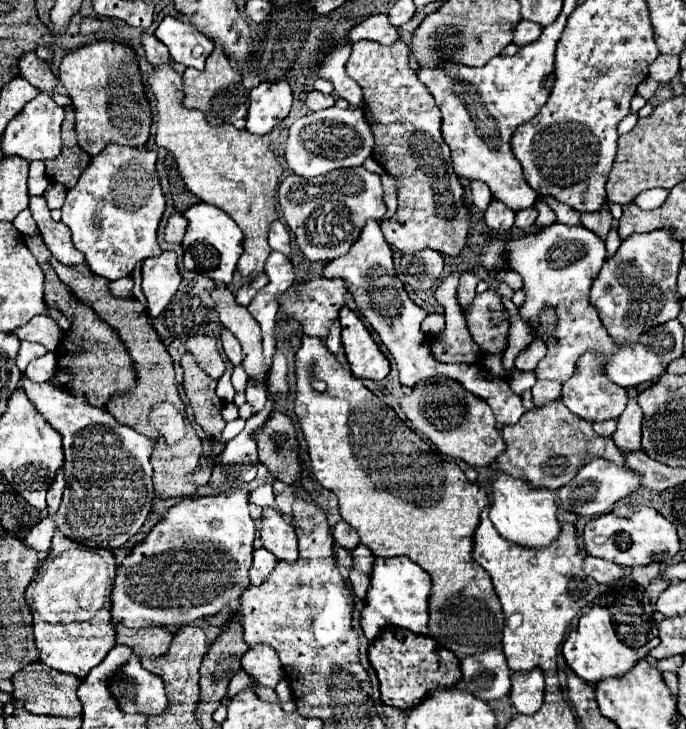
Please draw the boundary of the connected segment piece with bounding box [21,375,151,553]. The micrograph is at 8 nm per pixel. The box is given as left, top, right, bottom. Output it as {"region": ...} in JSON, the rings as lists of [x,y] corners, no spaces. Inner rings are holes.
{"region":[[[21,375],[21,389],[41,417],[63,435],[63,467],[67,481],[59,511],[31,529],[23,539],[25,547],[47,553],[51,549],[55,525],[65,537],[93,549],[123,547],[147,519],[145,511],[141,511],[141,445],[151,445],[151,441],[137,431],[119,425],[109,411],[91,407],[85,399],[53,387],[51,381],[35,383],[27,379],[27,375]]]}

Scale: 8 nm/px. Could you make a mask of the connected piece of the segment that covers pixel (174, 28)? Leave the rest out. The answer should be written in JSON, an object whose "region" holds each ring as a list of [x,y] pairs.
{"region":[[[165,17],[159,23],[155,37],[167,45],[169,55],[175,63],[195,69],[203,69],[205,59],[215,49],[207,37],[203,37],[199,31],[195,31],[193,25],[181,21],[179,17]]]}

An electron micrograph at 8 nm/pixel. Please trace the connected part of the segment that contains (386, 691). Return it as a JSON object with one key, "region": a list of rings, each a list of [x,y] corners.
{"region":[[[387,627],[369,645],[367,655],[381,685],[379,687],[381,701],[397,709],[409,709],[415,705],[415,701],[419,703],[433,689],[451,687],[461,679],[459,659],[449,649],[437,643],[437,653],[435,653],[435,639],[431,639],[429,635],[417,635],[413,631],[405,631],[401,627]]]}

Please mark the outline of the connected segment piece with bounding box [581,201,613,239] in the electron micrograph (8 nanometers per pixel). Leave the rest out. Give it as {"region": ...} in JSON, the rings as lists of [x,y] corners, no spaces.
{"region":[[[605,201],[605,207],[597,213],[581,213],[581,225],[585,225],[587,229],[591,229],[593,233],[597,233],[601,239],[605,239],[605,235],[611,229],[611,211],[609,211],[609,201]]]}

